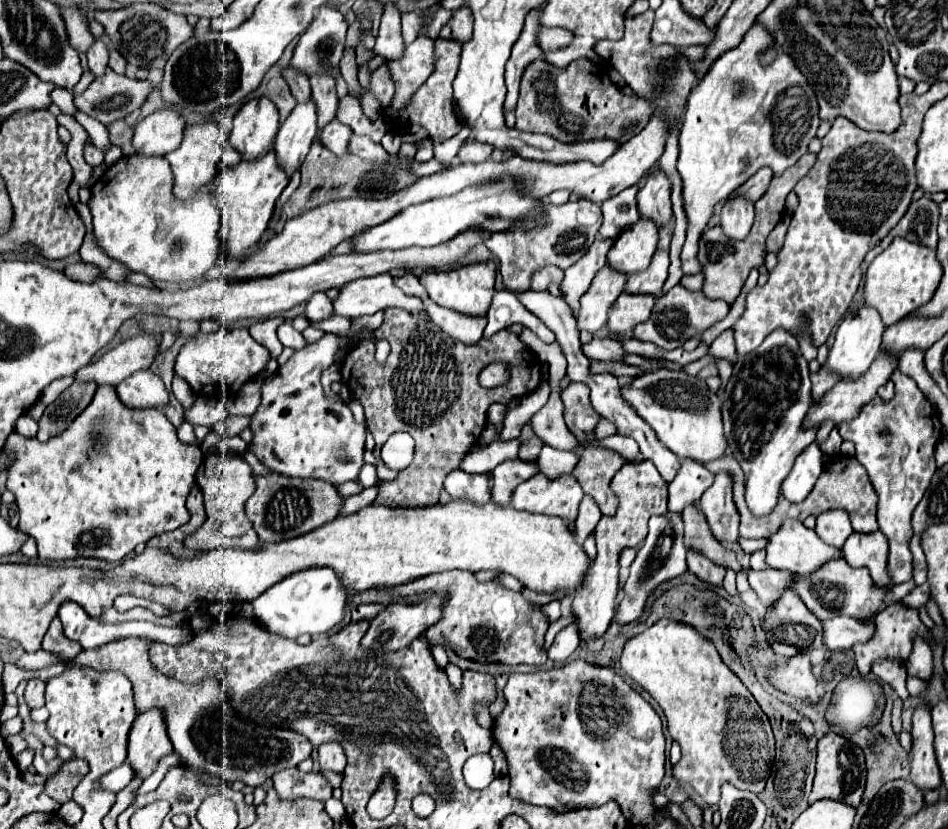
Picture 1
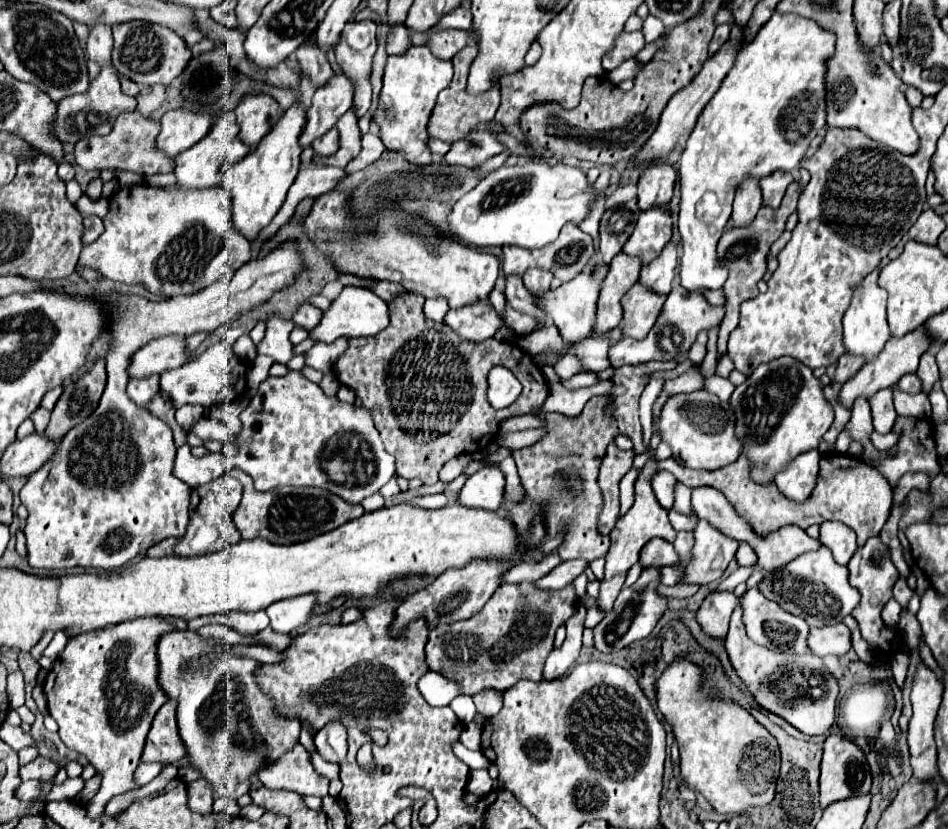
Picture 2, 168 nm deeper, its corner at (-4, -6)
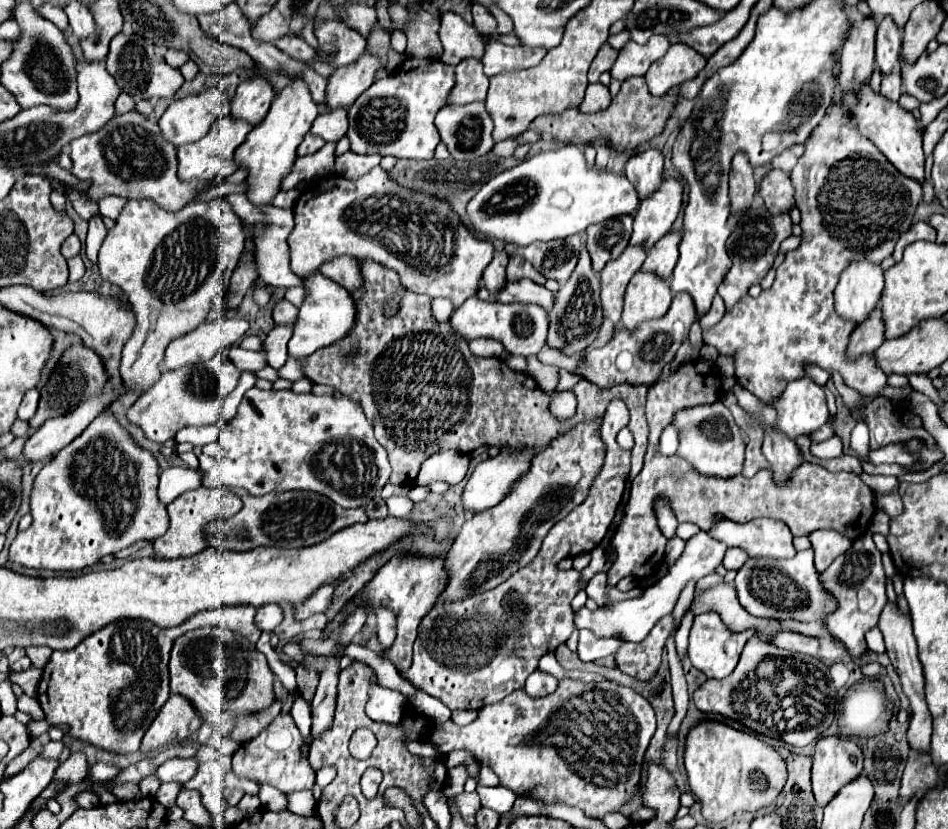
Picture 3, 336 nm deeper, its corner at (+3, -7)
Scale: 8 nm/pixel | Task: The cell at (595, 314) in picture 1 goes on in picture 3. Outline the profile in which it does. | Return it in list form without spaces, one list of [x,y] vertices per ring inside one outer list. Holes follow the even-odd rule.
[[[628,245],[624,253],[618,259],[612,259],[602,269],[602,307],[604,317],[618,323],[624,307],[624,291],[628,281],[636,271],[640,271],[642,263],[646,259],[646,249],[640,245]]]

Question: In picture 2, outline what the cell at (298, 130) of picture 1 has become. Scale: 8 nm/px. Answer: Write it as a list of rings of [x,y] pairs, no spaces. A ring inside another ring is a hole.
[[[335,76],[325,86],[317,88],[305,116],[305,126],[299,134],[301,148],[309,148],[315,138],[329,132],[353,102],[353,84],[345,76]]]

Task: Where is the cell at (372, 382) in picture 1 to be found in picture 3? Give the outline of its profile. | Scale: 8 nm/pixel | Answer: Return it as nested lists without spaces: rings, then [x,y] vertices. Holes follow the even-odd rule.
[[[360,259],[360,273],[364,285],[350,293],[356,305],[356,321],[352,331],[342,337],[338,343],[318,349],[314,355],[306,357],[302,363],[302,373],[310,383],[318,385],[330,385],[338,393],[354,399],[364,409],[370,425],[374,427],[374,435],[378,443],[388,451],[388,461],[392,465],[392,477],[390,483],[414,483],[416,475],[420,471],[420,465],[430,455],[444,451],[444,449],[456,449],[462,453],[470,453],[482,445],[496,445],[501,449],[522,450],[531,447],[537,455],[542,449],[546,449],[546,443],[550,439],[556,439],[566,431],[566,427],[574,427],[574,423],[580,423],[582,419],[594,419],[594,415],[604,415],[608,403],[612,399],[624,399],[624,403],[630,407],[630,423],[628,429],[634,435],[634,449],[632,449],[631,469],[628,480],[632,481],[640,472],[644,463],[646,443],[648,443],[648,425],[644,417],[644,403],[646,403],[646,391],[648,387],[630,387],[630,385],[614,385],[606,391],[598,391],[592,383],[580,381],[574,385],[572,393],[576,395],[576,415],[570,419],[556,419],[550,413],[550,395],[544,393],[534,385],[534,379],[526,373],[512,371],[502,359],[496,357],[476,357],[470,353],[466,339],[462,339],[450,323],[440,323],[432,315],[428,295],[404,295],[402,309],[398,315],[386,319],[382,315],[382,301],[386,295],[400,289],[400,279],[396,271],[390,271],[370,259]],[[356,349],[356,355],[350,359],[350,351]]]

